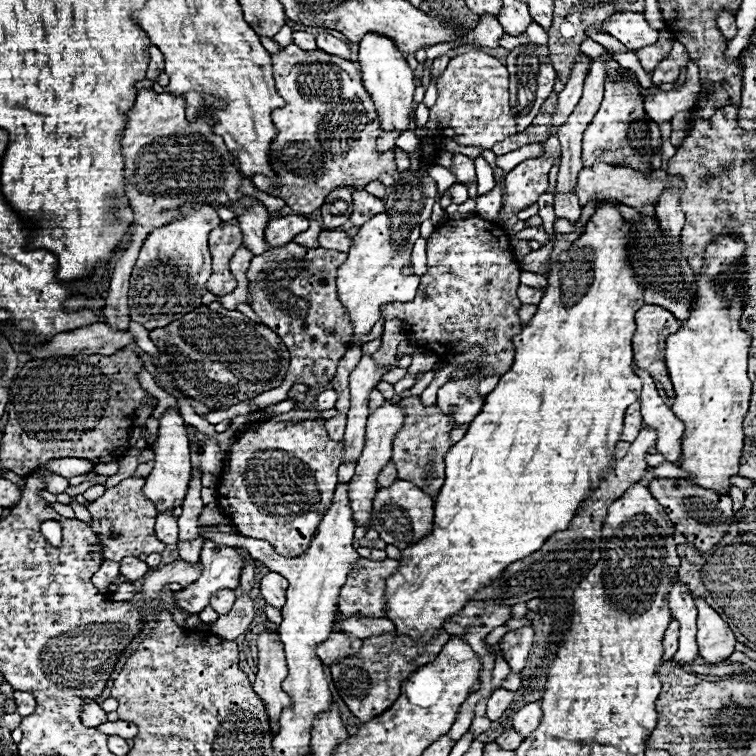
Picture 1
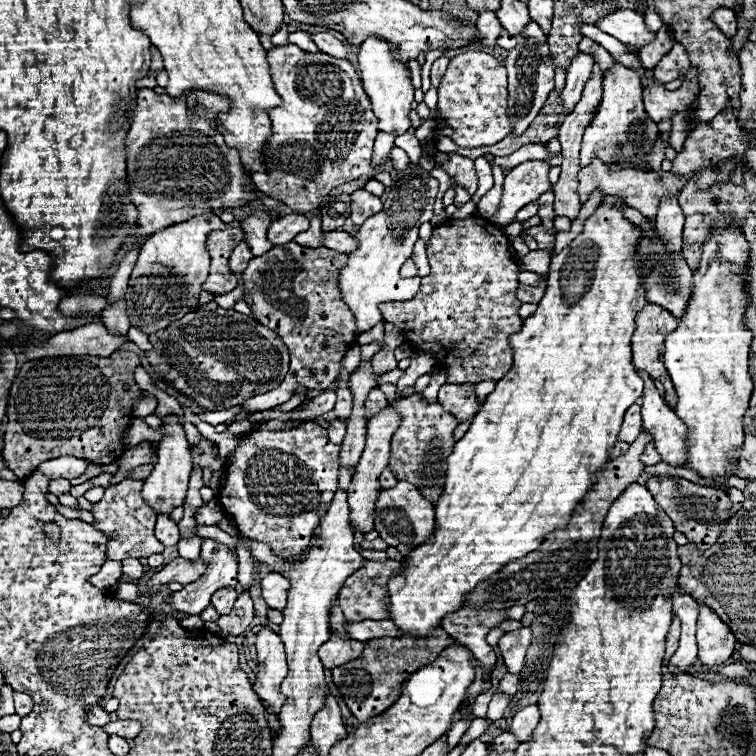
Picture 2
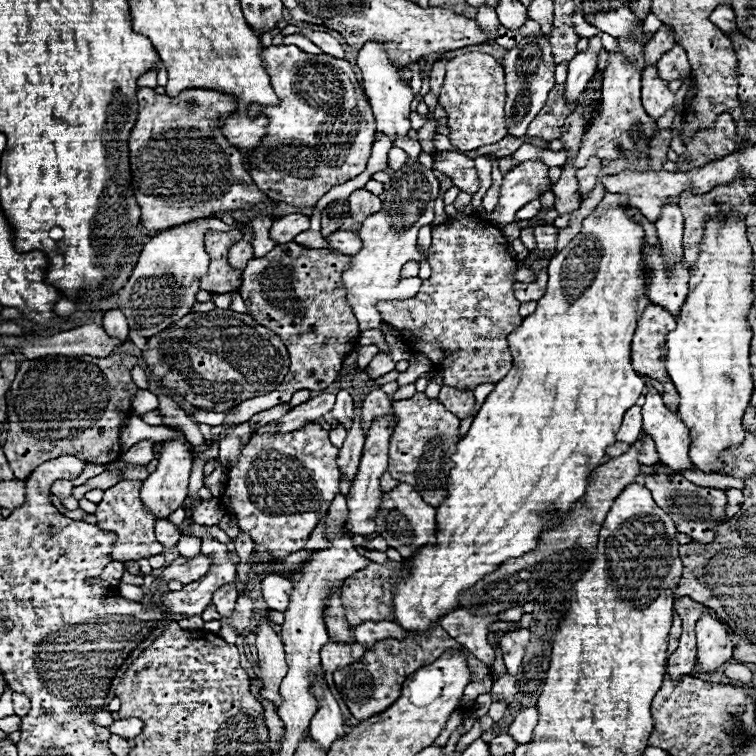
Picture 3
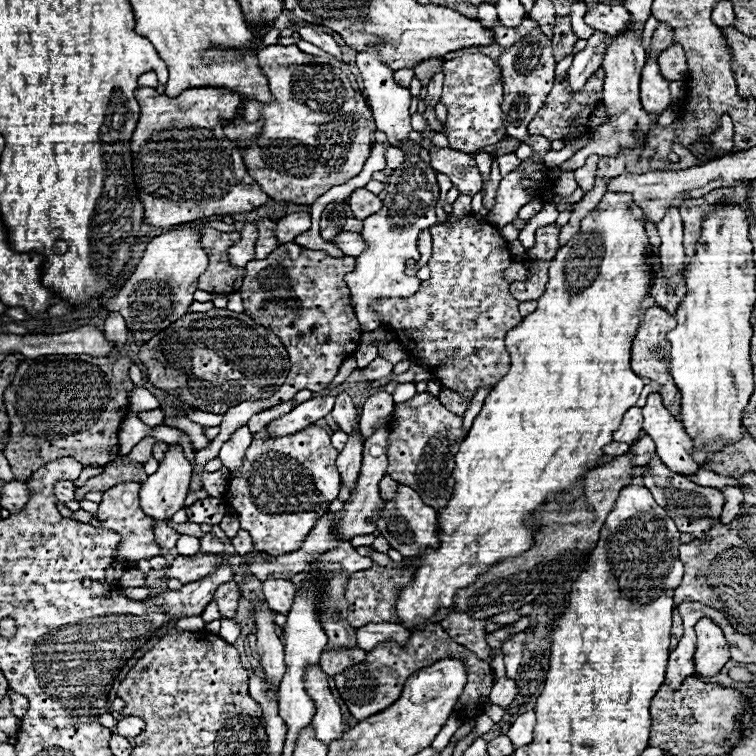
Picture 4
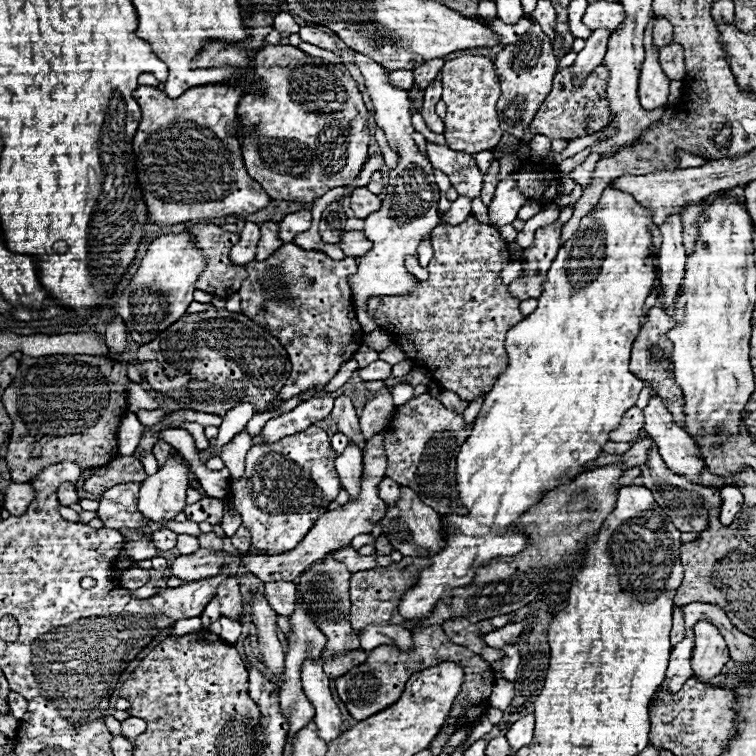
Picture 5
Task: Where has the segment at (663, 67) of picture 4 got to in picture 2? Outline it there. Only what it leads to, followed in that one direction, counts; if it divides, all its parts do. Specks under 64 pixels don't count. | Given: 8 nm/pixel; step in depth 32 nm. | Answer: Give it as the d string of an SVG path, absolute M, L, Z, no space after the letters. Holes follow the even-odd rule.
M674 44L674 48L656 64L654 68L654 78L660 82L672 82L678 80L680 76L686 76L690 70L688 54L680 44Z

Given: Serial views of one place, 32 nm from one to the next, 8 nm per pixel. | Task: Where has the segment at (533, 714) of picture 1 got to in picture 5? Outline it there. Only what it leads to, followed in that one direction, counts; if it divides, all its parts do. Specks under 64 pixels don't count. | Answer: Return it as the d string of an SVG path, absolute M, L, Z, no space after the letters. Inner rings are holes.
M524 716L518 722L512 724L512 728L506 732L506 740L510 744L510 754L516 754L520 748L532 742L534 732L534 716Z

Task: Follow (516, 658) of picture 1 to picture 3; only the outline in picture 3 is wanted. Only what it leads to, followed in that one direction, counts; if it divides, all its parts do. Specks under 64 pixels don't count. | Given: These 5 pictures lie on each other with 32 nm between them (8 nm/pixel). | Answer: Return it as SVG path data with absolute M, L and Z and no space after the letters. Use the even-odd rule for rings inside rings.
M516 630L516 632L508 632L502 640L500 640L500 650L504 652L504 664L506 664L506 672L510 676L516 676L522 664L522 656L524 656L524 648L528 644L530 632L524 630Z

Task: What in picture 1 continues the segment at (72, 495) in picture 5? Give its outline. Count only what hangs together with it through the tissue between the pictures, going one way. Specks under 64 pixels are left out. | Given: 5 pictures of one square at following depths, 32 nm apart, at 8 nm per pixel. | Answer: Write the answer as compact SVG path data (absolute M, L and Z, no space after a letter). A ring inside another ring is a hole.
M42 474L42 476L46 480L46 490L52 492L52 494L62 494L70 486L68 480L62 478L62 476L56 476L56 474Z

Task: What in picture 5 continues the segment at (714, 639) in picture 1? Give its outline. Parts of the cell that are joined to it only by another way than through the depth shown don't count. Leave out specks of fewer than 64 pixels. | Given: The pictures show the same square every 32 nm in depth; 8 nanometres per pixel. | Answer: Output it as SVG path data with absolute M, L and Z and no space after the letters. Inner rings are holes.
M702 620L694 624L694 650L692 650L692 668L694 678L698 682L708 682L714 676L720 674L724 664L730 660L728 646L724 638L720 636L718 628L714 628L710 622Z

